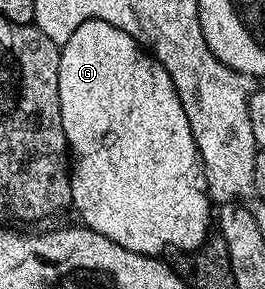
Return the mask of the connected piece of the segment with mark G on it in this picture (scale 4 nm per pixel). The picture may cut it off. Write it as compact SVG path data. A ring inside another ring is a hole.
M87 20L70 34L70 38L60 50L60 69L58 70L58 94L62 110L62 130L68 139L70 153L70 175L72 177L73 209L80 211L83 227L94 230L114 242L118 246L126 246L126 250L134 250L138 254L159 257L163 248L177 248L180 254L195 252L209 239L208 227L214 224L214 201L208 194L208 183L204 177L204 164L200 160L200 151L194 142L194 134L190 130L190 118L186 118L186 110L182 110L182 102L176 97L174 82L166 74L157 60L136 43L130 34L110 26L101 20Z

